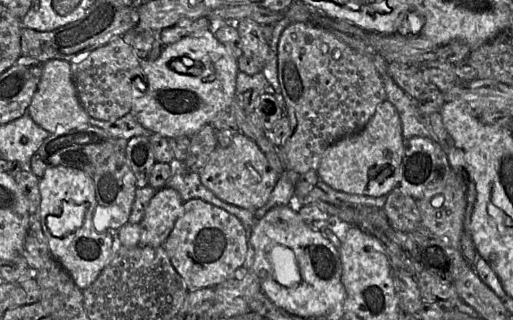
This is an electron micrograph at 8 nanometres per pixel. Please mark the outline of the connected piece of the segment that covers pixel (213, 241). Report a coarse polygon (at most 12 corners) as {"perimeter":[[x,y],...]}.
{"perimeter":[[199,198],[163,247],[189,292],[242,267],[248,233]]}

